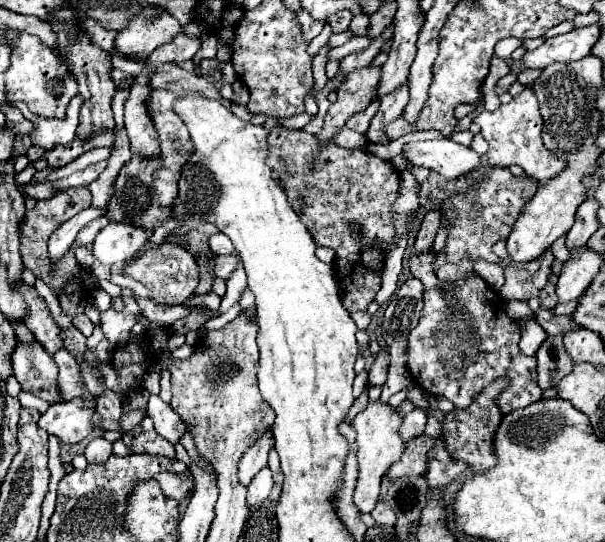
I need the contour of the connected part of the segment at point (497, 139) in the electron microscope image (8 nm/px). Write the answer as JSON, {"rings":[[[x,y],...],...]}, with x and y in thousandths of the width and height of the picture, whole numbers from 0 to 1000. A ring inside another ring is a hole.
{"rings":[[[871,161],[861,175],[848,179],[841,190],[825,194],[818,205],[792,205],[782,216],[782,227],[795,234],[795,249],[812,264],[805,279],[805,301],[818,308],[845,308],[858,304],[874,327],[888,330],[891,338],[904,338],[911,327],[921,327],[924,315],[931,315],[937,304],[931,293],[917,290],[917,282],[904,279],[898,268],[894,238],[898,238],[898,216],[891,208],[891,186],[884,179],[884,168]]]}

